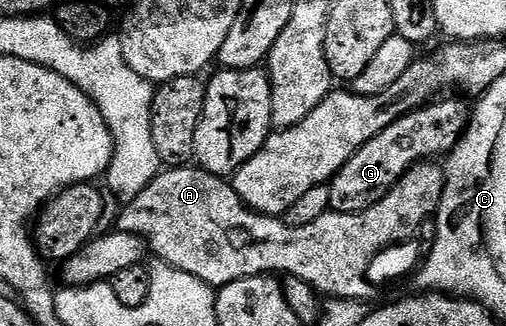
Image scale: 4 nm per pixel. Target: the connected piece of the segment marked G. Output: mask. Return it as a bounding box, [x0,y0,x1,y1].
[330,98,471,212]

